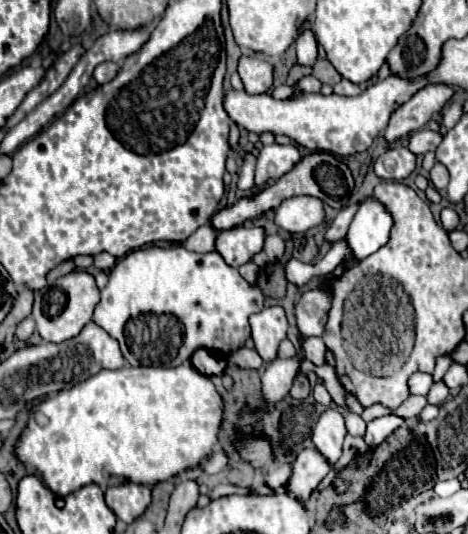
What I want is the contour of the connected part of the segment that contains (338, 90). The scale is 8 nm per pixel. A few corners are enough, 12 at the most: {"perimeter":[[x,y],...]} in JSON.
{"perimeter":[[340,80],[334,94],[358,96],[362,90],[358,84]]}

